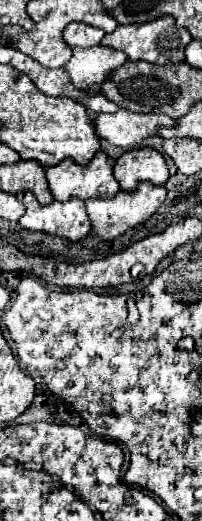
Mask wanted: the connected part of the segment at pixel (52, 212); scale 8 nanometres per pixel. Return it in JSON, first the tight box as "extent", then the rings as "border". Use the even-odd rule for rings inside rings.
{"extent":[17,191,91,241],"border":[[[27,191],[17,193],[17,199],[27,207],[19,223],[29,231],[43,231],[69,241],[79,241],[91,233],[91,223],[81,199],[73,197],[65,203],[53,201],[51,205],[39,205],[35,195]]]}

